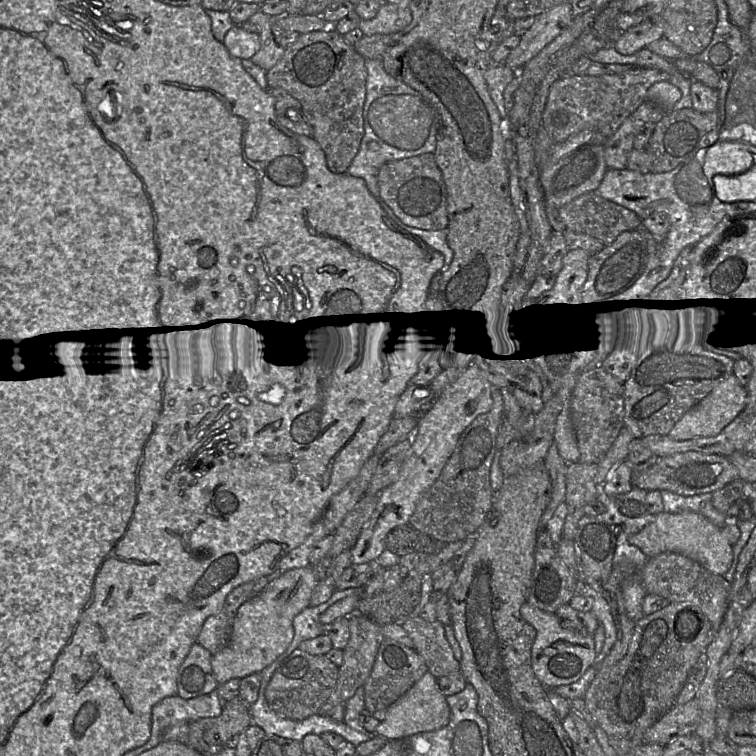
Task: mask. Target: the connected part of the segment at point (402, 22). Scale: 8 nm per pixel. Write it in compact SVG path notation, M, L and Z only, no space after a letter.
M395 4L380 6L377 15L370 20L361 19L358 28L364 35L393 34L404 30L412 22L412 12L409 7L399 7Z

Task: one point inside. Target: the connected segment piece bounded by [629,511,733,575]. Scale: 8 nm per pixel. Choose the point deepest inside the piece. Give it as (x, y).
(688, 533)

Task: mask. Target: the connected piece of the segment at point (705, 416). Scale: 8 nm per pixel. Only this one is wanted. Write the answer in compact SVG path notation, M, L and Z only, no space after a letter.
M731 372L704 399L687 411L673 426L668 435L678 441L715 436L744 410L746 399L746 386L743 386Z

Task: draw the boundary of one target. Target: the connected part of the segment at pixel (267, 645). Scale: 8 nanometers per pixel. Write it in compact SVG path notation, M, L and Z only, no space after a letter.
M313 565L288 570L254 598L244 602L235 617L229 643L212 656L213 674L219 685L233 678L242 679L261 673L281 656L294 637L293 620L310 606L312 593L319 583Z

